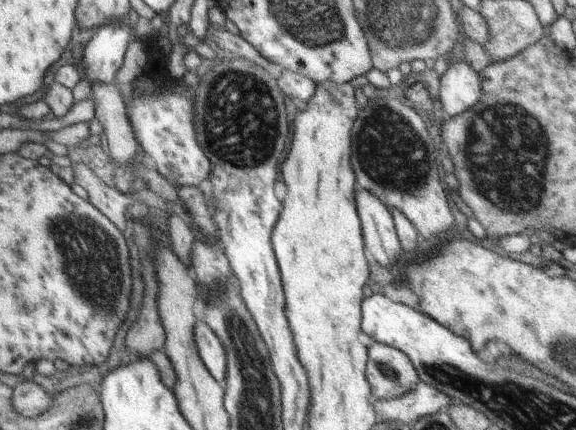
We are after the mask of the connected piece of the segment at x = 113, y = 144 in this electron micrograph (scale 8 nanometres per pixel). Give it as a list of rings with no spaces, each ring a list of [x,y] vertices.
[[[114,83],[94,84],[92,96],[96,100],[96,119],[104,127],[110,157],[120,164],[133,166],[139,139],[129,118],[126,98]]]

